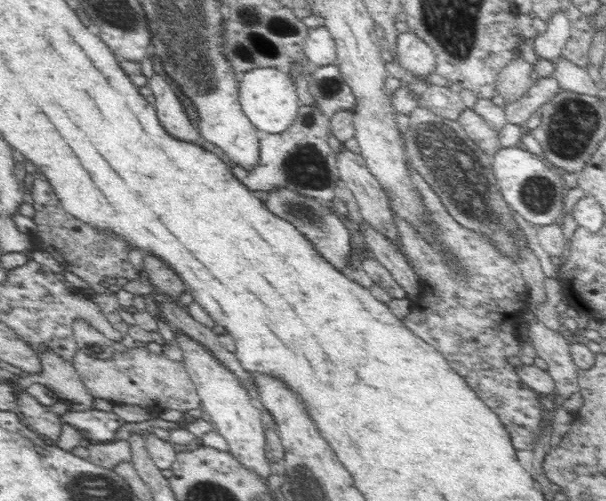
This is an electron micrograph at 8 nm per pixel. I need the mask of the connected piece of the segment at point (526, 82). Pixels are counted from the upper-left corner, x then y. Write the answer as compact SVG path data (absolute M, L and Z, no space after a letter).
M516 57L497 76L497 92L506 104L511 104L523 96L534 83L531 78L532 65Z

